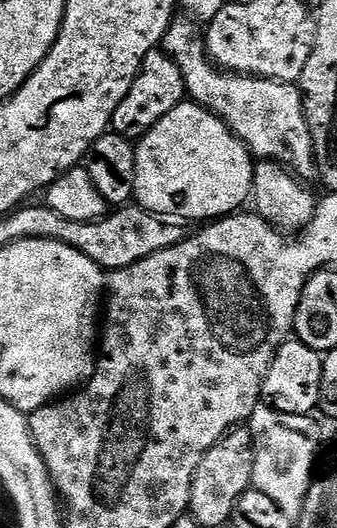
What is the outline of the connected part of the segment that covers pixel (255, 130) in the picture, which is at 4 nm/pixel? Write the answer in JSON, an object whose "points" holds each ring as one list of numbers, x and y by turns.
{"points":[[189,17,175,18,162,38,161,46,180,65,184,73,187,96,226,123,226,127,250,149,255,160,270,159,288,167,299,179,313,180,318,174,314,146,306,124,302,92,293,83,277,83,275,79,260,79,256,75,240,75,223,71,206,54,204,31]]}

